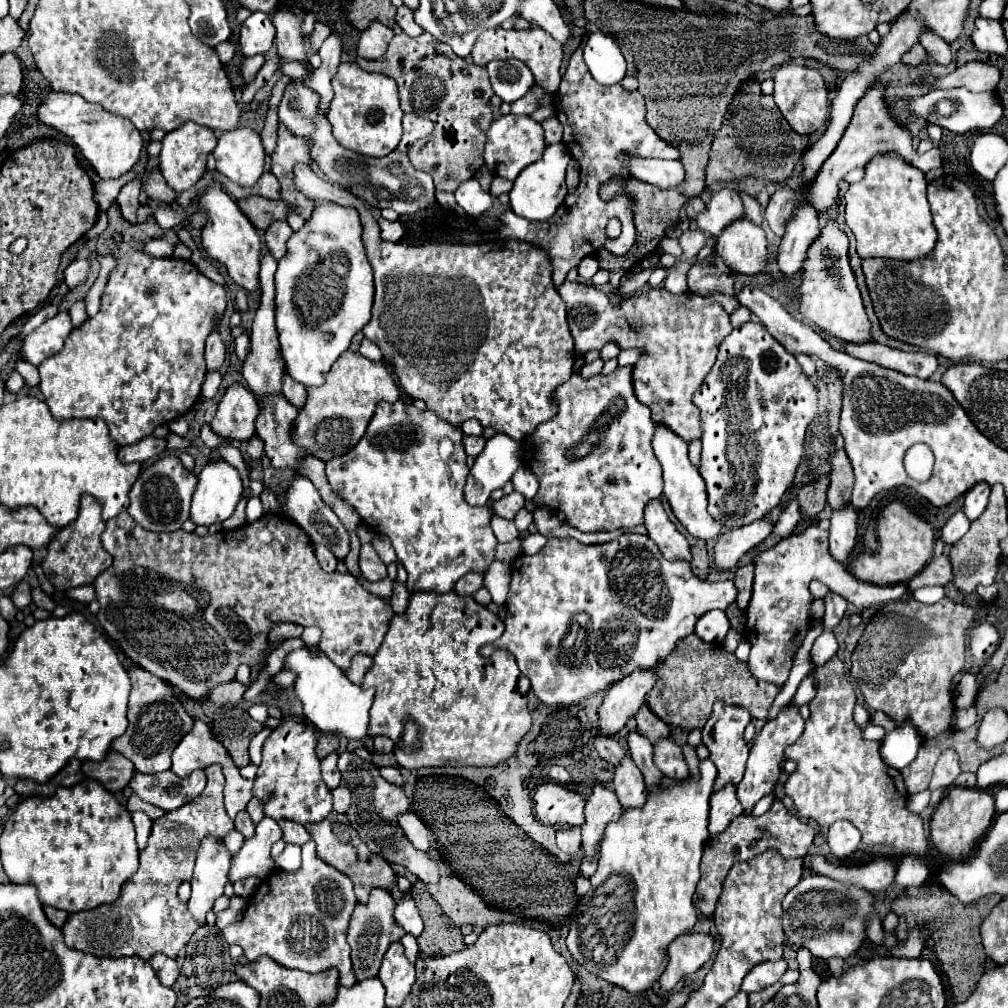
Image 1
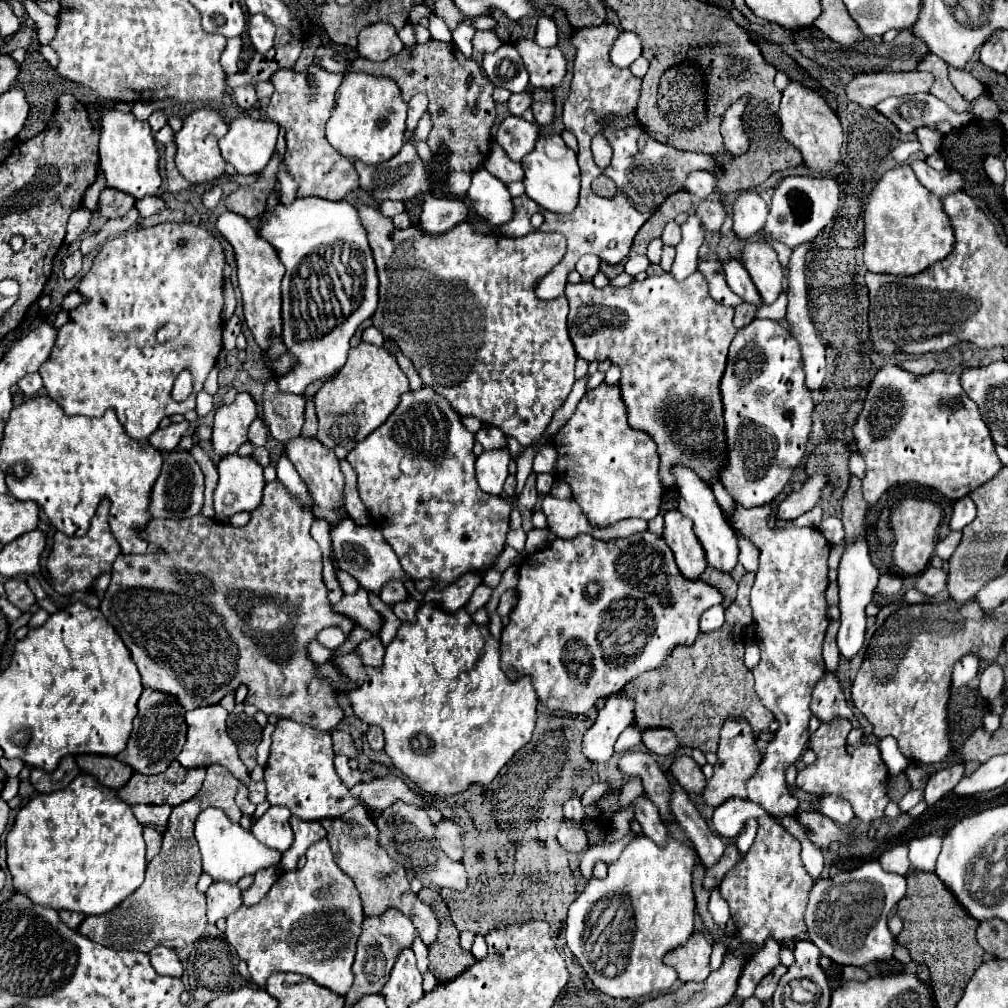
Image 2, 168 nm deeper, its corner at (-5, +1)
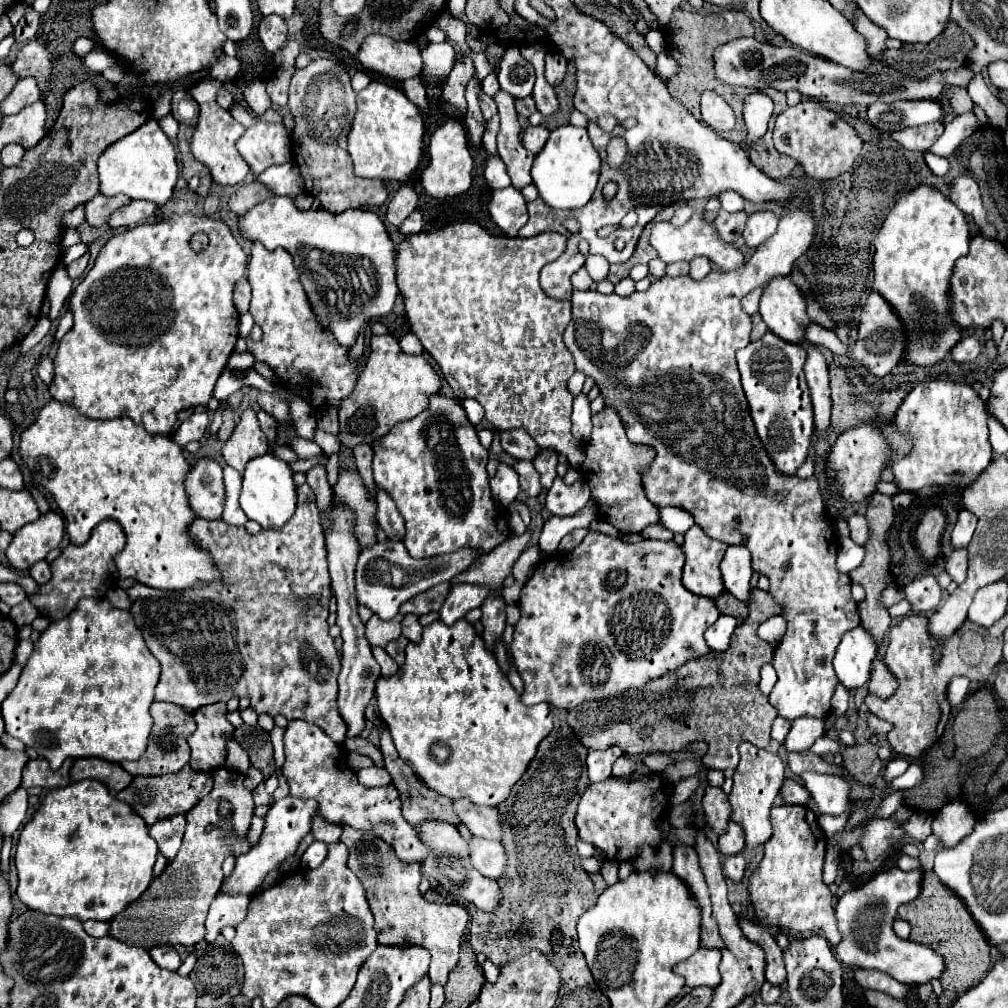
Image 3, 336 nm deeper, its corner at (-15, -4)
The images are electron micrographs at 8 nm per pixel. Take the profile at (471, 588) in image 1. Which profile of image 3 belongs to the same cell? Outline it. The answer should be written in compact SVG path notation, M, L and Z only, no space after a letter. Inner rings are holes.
M458 583L446 597L440 609L440 619L446 625L452 625L454 621L462 619L470 609L482 607L482 603L490 597L490 593L492 593L490 587L482 587L474 583Z

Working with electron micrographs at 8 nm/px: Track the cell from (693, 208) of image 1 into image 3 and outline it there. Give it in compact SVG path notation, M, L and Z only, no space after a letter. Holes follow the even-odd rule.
M720 209L718 217L716 217L716 229L718 229L718 235L720 235L726 243L734 243L736 239L740 239L746 221L748 221L748 215L746 215L744 211L728 213L728 211Z

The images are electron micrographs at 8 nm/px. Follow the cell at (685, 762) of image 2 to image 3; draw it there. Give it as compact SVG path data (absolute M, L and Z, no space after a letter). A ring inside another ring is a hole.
M706 787L702 807L706 813L708 825L714 829L714 833L722 835L726 831L726 825L728 825L730 815L732 815L728 795L720 787Z

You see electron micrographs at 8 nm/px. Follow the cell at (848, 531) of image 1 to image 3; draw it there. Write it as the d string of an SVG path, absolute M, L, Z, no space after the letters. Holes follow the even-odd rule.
M862 627L848 631L836 651L834 671L848 691L856 691L870 679L870 665L876 655L876 643Z

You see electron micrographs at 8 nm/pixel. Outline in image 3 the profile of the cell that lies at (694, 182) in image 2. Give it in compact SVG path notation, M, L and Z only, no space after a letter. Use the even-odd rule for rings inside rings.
M724 191L718 197L720 197L722 209L726 209L726 211L742 211L744 209L746 201L738 193L734 193L734 191Z

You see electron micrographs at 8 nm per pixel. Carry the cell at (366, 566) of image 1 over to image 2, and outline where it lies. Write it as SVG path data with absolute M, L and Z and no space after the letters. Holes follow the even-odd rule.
M390 580L390 584L386 584L386 588L382 588L380 592L380 598L386 602L386 604L396 604L400 600L406 600L408 598L408 592L404 588L404 584L400 580Z

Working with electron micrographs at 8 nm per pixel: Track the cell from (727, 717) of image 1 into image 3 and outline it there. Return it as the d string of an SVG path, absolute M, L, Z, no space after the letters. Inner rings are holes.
M752 743L740 745L740 765L734 775L734 789L730 793L730 805L732 805L732 821L740 823L746 835L746 847L756 849L764 845L772 837L772 823L770 823L770 809L774 805L774 799L780 791L780 785L784 781L784 763L778 755L758 749Z

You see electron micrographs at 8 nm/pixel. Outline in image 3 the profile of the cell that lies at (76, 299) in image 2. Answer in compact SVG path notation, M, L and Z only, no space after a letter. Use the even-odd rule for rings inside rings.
M66 311L62 317L60 317L60 323L58 323L58 329L56 329L56 341L60 341L68 331L70 331L70 327L72 327L72 313L70 311Z

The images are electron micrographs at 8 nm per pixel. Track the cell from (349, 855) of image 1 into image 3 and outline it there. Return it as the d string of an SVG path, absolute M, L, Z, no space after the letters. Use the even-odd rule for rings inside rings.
M344 827L342 843L350 849L348 867L360 879L366 889L366 899L370 911L376 919L378 943L384 945L420 945L430 953L428 977L432 985L446 985L450 971L456 967L460 945L466 933L468 911L460 905L436 905L422 897L420 885L420 865L404 863L394 855L394 849L382 839L366 831L356 831L354 827Z

